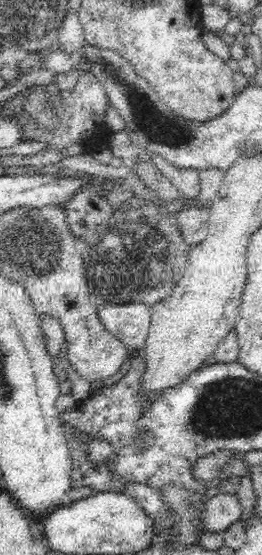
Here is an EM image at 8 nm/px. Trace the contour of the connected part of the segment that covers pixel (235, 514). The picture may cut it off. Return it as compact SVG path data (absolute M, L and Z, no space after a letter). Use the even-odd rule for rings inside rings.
M218 493L204 503L202 528L205 532L224 533L230 525L240 520L240 500L237 494Z

